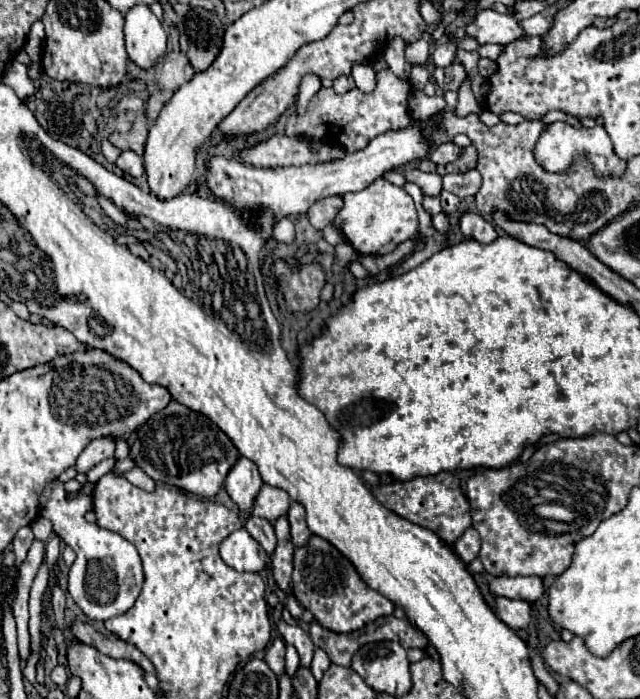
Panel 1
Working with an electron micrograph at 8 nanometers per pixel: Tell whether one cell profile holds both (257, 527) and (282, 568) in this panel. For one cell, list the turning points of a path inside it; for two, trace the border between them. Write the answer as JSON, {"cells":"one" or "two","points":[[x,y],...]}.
{"cells":"two","points":[[270,556],[274,553],[277,544],[273,523]]}

